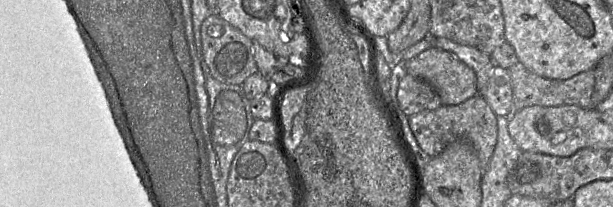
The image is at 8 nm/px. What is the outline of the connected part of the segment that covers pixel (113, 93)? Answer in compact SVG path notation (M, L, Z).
M77 22L77 25L97 76L105 91L115 124L124 140L134 167L136 168L138 175L143 176L145 184L150 190L152 190L150 174L130 129L125 106L123 104L123 100L121 99L116 80L91 34L82 23Z

